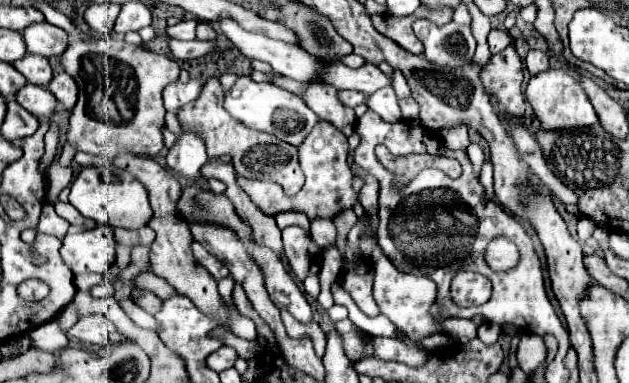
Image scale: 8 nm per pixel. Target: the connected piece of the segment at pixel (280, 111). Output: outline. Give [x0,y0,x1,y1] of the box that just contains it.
[224,75,320,145]

